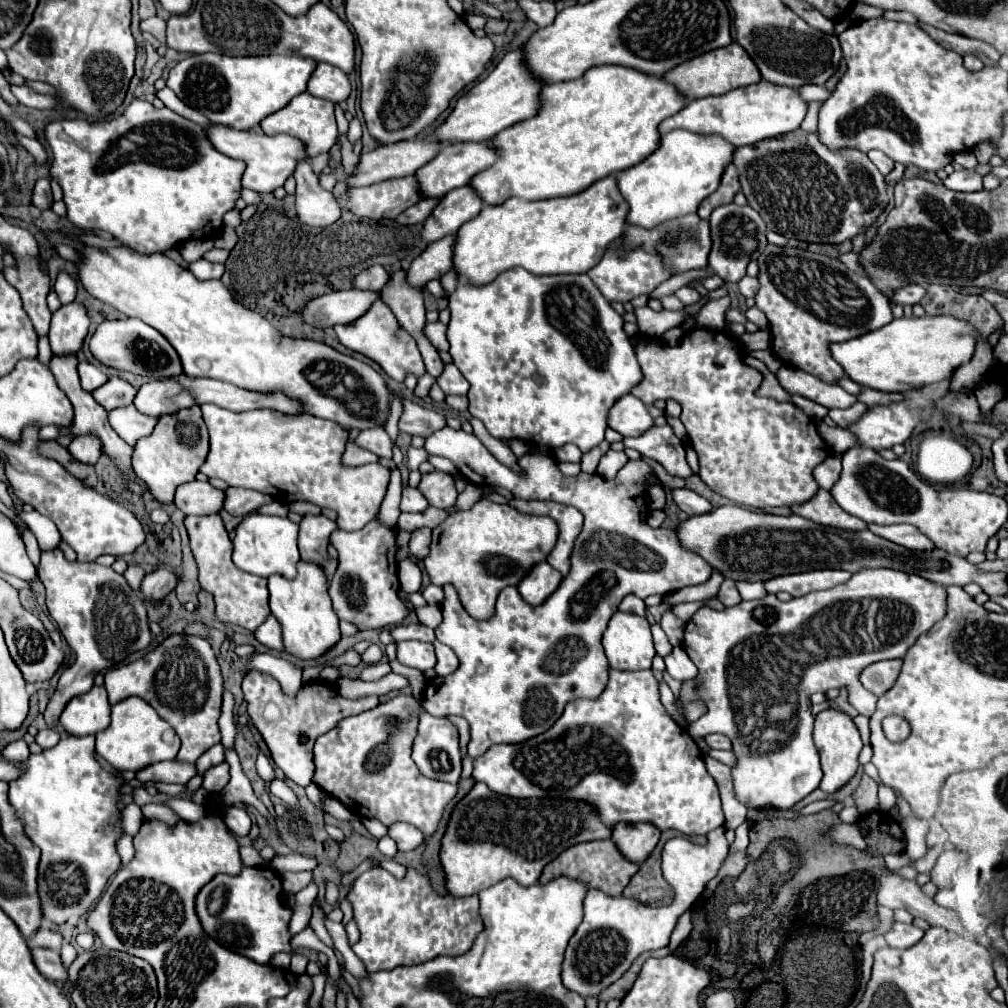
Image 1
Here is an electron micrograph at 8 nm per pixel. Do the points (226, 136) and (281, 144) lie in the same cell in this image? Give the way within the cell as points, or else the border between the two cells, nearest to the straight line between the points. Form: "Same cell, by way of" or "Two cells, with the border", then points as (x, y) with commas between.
Same cell, by way of (267, 144)

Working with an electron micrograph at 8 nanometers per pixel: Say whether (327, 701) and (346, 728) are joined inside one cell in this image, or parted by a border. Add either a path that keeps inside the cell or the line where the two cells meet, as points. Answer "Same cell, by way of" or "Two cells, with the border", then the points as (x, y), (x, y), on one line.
Two cells, with the border (313, 750), (315, 741), (321, 735), (327, 733), (327, 731), (333, 729), (341, 719), (358, 715), (363, 713), (363, 711), (370, 711), (378, 705)

